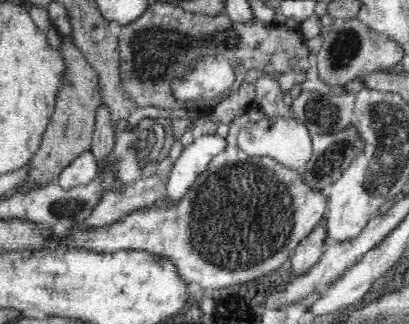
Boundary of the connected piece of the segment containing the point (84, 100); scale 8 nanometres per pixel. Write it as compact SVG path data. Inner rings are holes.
M64 40L58 52L62 55L64 65L59 89L56 91L55 105L50 120L43 132L39 147L31 159L28 176L18 185L17 190L30 190L57 181L58 175L75 157L90 149L95 127L95 115L102 105L99 72L86 61L85 54L73 43Z

